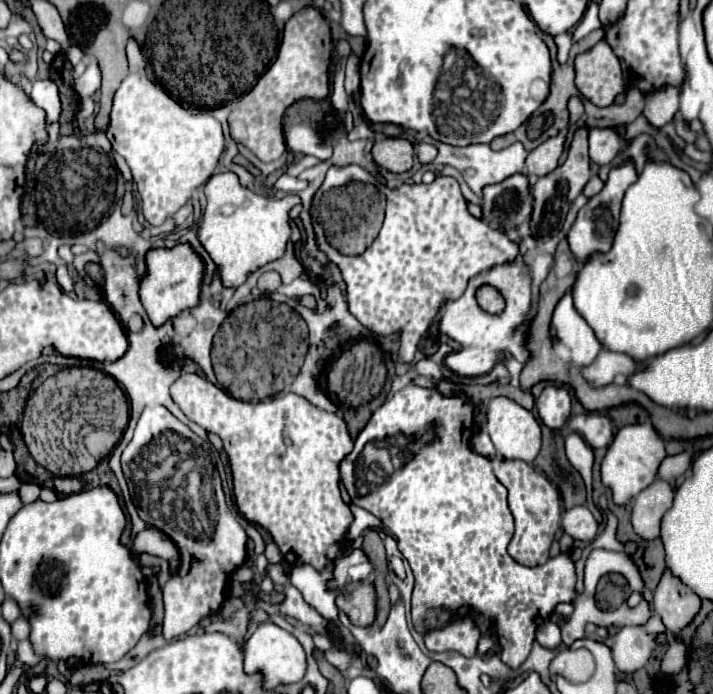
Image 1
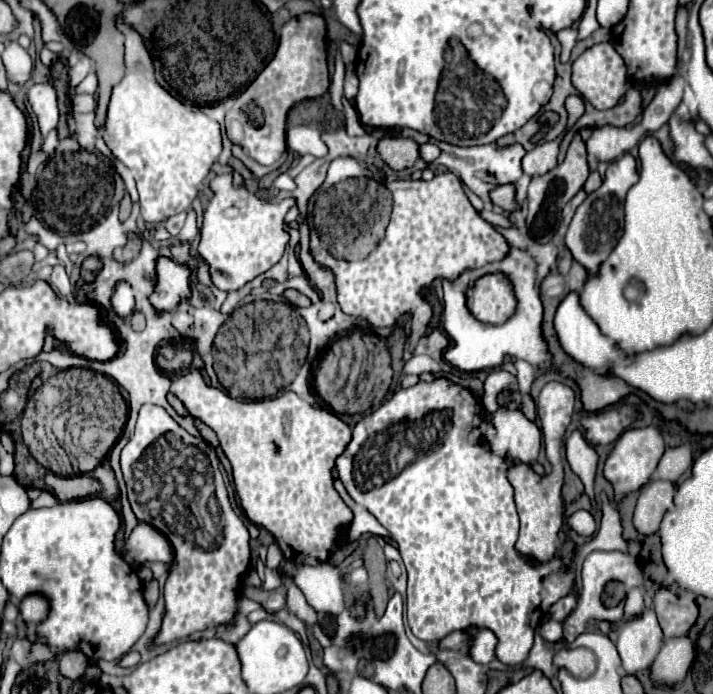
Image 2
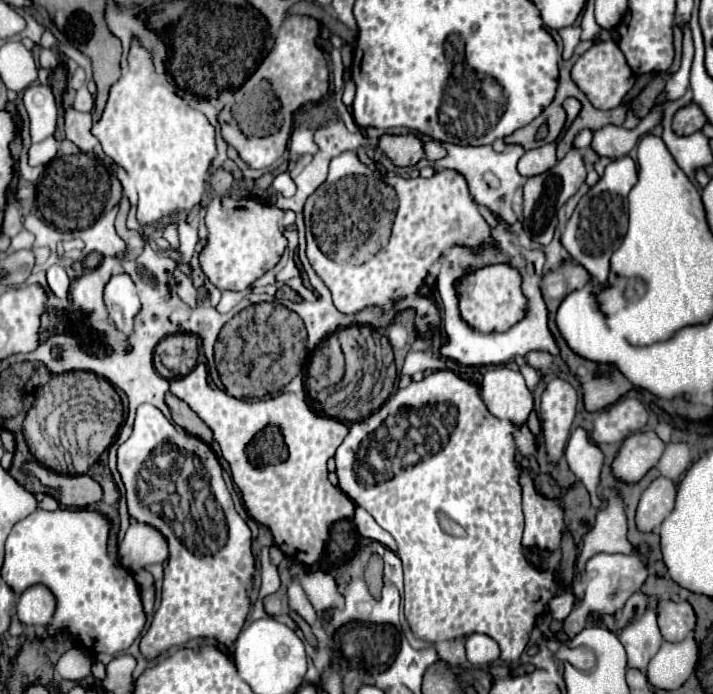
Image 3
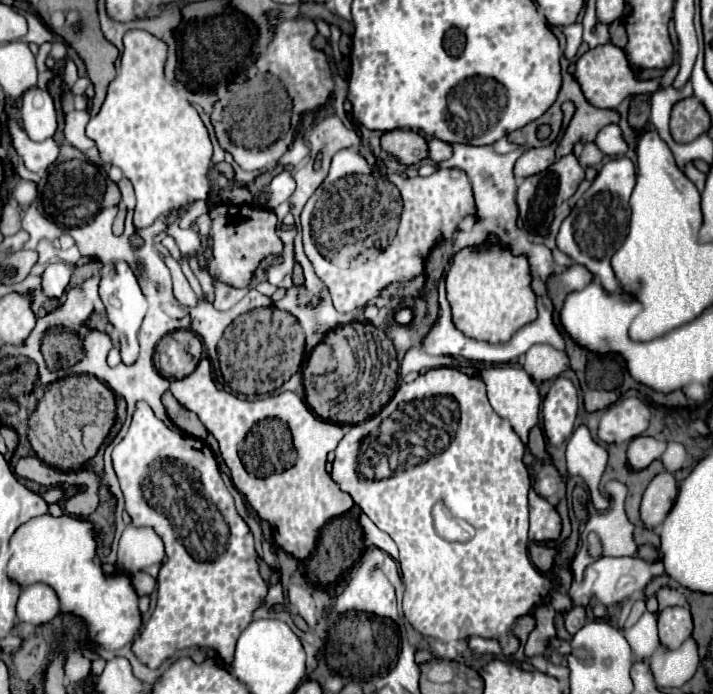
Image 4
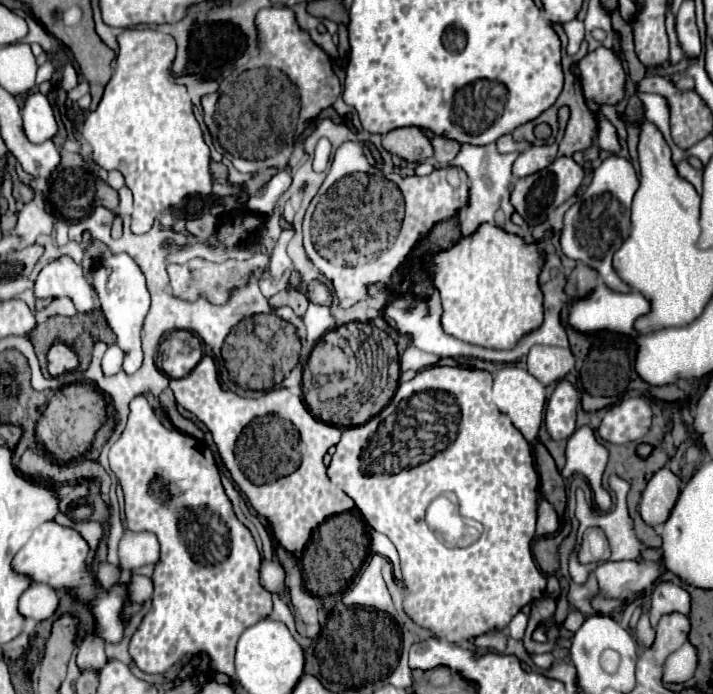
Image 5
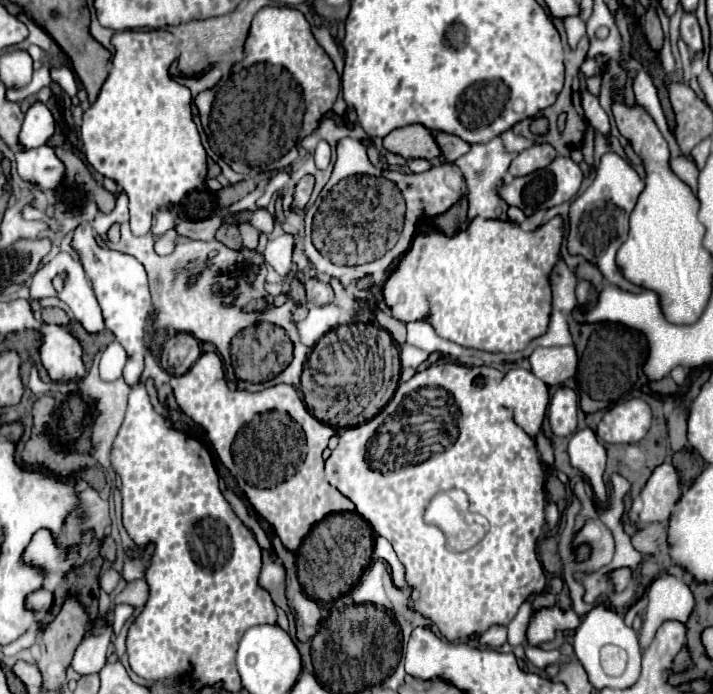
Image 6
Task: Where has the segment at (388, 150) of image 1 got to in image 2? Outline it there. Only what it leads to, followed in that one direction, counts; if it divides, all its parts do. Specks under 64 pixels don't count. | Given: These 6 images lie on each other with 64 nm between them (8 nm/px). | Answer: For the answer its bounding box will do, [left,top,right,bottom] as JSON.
[378,136,420,170]

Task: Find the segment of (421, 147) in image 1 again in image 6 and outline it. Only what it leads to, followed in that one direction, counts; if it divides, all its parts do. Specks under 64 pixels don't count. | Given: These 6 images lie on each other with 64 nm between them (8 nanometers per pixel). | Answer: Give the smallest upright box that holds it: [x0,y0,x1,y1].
[436,132,470,162]

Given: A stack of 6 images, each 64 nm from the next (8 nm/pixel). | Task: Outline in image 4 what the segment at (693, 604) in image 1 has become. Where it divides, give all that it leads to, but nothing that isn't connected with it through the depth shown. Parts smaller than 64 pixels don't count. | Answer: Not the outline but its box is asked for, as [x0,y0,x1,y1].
[658,608,692,650]

